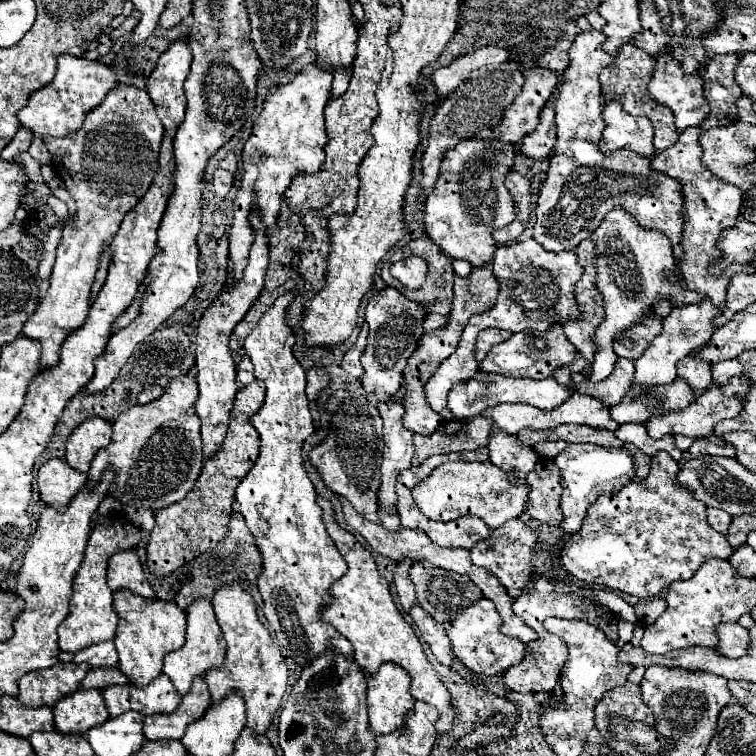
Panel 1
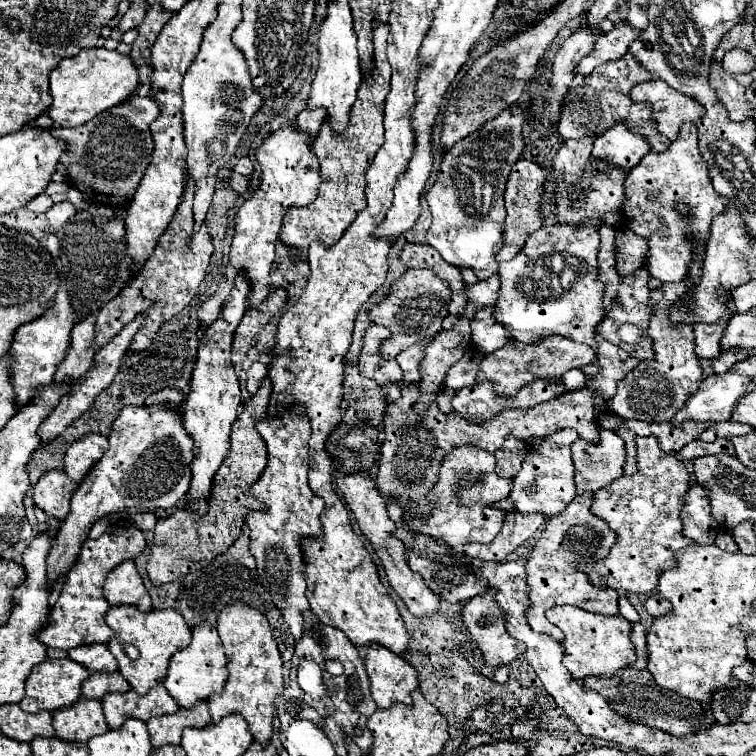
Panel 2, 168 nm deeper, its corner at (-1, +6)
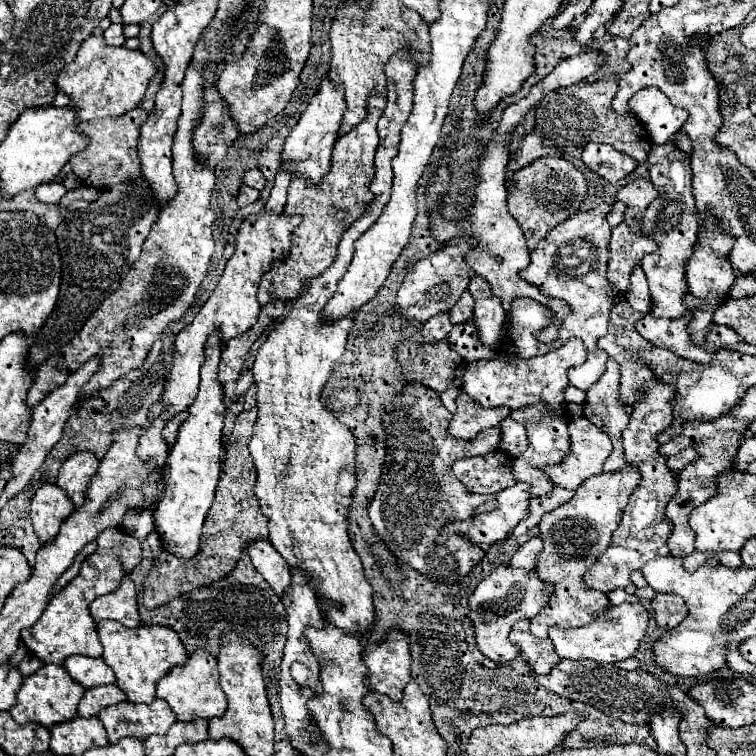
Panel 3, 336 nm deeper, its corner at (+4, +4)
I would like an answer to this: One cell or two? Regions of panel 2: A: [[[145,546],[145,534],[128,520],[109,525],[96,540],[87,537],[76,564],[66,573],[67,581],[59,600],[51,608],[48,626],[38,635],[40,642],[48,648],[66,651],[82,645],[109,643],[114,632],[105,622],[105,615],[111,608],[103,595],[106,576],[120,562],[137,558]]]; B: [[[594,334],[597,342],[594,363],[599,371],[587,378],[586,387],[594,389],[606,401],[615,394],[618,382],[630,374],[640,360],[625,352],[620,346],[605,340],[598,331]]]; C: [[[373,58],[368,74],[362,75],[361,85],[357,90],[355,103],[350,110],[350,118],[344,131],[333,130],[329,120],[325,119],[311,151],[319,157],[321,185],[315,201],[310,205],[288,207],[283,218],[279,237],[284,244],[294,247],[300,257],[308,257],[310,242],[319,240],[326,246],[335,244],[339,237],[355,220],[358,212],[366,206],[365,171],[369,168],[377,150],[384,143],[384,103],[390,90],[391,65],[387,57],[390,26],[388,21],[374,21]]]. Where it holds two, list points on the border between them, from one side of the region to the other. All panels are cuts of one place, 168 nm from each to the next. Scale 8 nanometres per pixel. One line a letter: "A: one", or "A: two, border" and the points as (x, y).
A: one
B: one
C: one

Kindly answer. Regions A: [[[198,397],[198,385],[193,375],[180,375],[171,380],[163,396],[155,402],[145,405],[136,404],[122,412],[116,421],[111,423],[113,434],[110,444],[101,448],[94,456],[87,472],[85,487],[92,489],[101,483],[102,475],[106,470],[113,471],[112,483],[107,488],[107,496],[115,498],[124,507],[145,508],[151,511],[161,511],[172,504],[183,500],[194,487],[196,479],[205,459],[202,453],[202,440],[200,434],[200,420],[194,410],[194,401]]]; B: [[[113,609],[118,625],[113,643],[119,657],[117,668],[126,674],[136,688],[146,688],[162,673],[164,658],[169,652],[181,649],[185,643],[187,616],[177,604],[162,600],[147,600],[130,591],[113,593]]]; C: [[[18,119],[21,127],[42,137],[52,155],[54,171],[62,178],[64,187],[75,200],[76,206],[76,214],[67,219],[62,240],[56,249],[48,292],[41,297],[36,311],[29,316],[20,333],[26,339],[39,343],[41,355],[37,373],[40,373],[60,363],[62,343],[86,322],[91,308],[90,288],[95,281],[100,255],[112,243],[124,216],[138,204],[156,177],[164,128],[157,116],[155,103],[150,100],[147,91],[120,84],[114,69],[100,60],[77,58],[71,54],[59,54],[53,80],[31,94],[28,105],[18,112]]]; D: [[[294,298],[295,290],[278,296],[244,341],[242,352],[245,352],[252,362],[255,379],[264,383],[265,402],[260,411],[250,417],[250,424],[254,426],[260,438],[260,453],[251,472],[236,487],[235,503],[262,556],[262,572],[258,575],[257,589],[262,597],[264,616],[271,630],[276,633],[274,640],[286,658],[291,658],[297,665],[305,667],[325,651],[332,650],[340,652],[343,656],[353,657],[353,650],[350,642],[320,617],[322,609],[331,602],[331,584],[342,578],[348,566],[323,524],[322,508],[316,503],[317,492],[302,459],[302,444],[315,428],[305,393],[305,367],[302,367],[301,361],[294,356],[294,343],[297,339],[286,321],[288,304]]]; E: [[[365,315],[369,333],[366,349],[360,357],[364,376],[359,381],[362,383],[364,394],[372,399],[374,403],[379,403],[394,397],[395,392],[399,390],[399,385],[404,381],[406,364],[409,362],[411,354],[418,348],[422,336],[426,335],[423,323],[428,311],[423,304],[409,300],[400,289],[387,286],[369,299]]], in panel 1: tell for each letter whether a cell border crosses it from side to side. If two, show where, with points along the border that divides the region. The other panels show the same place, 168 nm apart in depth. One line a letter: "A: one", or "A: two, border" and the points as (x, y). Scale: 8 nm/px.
A: one
B: one
C: two, border (119, 83), (85, 115), (82, 125), (75, 131), (65, 136), (42, 137)
D: one
E: one

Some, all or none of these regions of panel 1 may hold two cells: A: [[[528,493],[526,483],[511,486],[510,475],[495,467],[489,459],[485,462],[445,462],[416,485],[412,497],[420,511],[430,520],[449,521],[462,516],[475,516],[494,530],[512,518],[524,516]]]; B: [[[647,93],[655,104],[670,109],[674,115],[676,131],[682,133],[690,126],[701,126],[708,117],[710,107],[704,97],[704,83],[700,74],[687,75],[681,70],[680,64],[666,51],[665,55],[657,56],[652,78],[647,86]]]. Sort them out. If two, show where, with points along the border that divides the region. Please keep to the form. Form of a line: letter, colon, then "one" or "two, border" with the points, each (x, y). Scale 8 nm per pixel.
A: one
B: one

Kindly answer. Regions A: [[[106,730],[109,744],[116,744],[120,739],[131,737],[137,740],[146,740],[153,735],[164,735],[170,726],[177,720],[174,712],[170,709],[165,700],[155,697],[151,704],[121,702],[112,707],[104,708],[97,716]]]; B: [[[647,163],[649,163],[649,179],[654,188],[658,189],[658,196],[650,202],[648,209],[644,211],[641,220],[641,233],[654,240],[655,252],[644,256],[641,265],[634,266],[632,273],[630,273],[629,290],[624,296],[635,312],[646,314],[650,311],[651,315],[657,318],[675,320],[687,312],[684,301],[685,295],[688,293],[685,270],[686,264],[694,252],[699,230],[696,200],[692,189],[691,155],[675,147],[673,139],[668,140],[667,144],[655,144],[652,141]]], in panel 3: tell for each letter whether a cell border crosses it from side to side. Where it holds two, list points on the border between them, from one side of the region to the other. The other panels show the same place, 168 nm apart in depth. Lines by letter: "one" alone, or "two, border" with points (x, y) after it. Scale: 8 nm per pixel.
A: one
B: two, border (641, 265), (650, 297), (649, 310)

